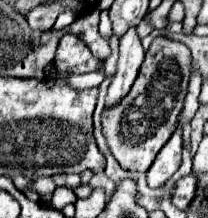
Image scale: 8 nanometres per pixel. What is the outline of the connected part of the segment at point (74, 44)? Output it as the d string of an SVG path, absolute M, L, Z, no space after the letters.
M66 34L56 50L54 64L60 72L92 72L98 66L98 58L86 48L84 42L80 42L78 36Z

